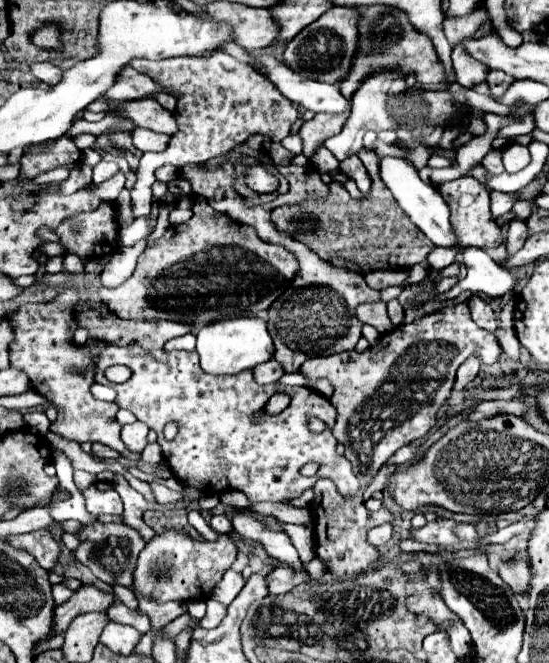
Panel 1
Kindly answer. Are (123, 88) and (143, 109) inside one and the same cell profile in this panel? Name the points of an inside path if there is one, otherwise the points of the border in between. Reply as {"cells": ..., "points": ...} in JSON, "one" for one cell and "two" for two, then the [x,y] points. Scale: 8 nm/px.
{"cells":"two","points":[[104,97],[107,97],[108,99],[110,99],[110,101],[114,103],[123,103],[130,102],[133,100],[145,99],[151,96]]}

